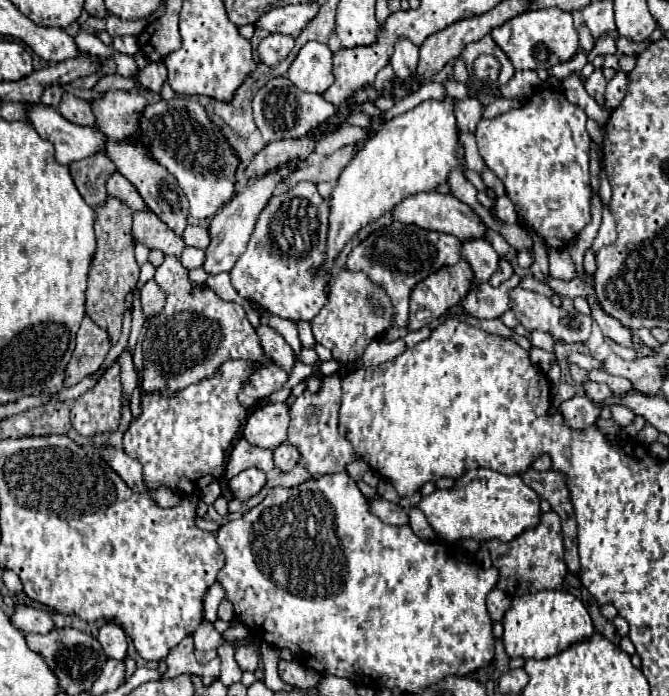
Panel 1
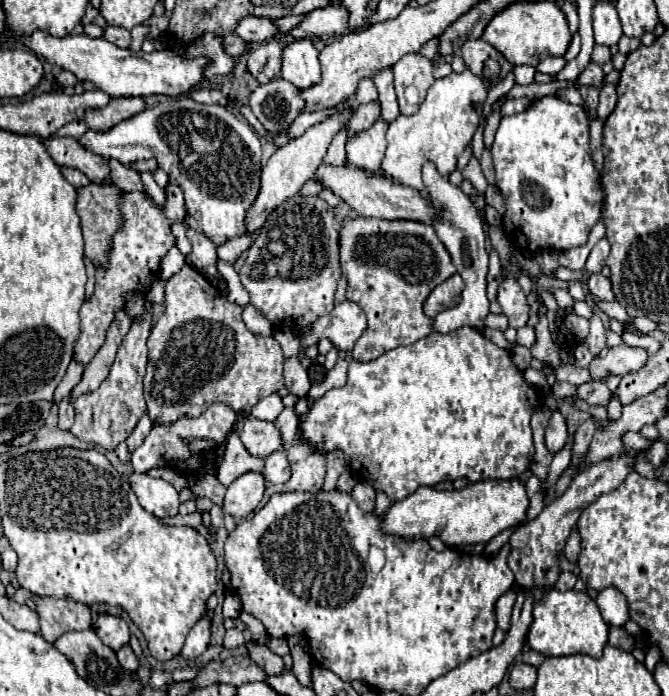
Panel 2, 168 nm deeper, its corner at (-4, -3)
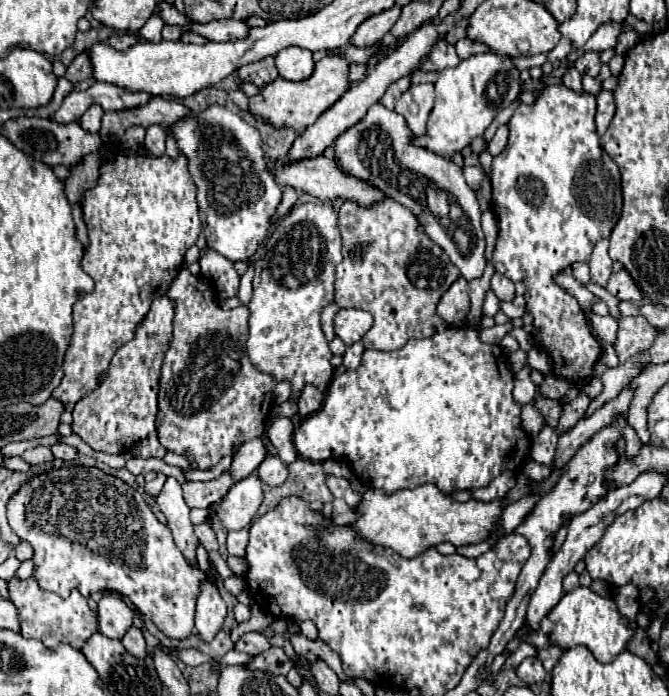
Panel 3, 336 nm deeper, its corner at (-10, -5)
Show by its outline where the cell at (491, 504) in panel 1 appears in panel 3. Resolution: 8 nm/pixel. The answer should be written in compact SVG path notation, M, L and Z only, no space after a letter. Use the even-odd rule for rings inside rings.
M422 484L410 490L396 490L394 494L384 494L382 490L368 488L362 494L362 502L356 506L358 518L352 524L354 532L374 546L392 548L404 558L416 558L424 550L450 542L454 546L476 544L490 536L496 528L496 520L502 512L500 500L492 502L456 502L452 496L442 494L434 484Z

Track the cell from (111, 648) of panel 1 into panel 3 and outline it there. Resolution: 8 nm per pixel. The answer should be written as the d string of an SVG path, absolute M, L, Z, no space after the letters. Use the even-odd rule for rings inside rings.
M104 594L98 602L98 618L100 618L100 632L108 638L120 640L132 626L134 612L124 604L122 598L114 594Z

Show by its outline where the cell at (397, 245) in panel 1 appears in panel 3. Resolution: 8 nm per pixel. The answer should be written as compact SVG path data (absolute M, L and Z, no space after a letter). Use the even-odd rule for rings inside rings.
M384 198L374 206L362 206L354 200L344 200L338 212L338 226L342 232L344 260L336 268L334 302L340 308L360 308L374 316L374 326L362 338L366 348L384 352L398 350L410 338L430 338L432 334L446 328L446 322L442 322L442 318L436 314L436 306L440 296L460 276L460 270L448 260L438 244L434 244L424 232L418 232L418 220L408 208L394 202L392 198Z

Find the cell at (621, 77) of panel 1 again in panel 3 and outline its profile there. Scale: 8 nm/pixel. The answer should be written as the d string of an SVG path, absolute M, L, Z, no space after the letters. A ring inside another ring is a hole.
M602 90L598 96L598 112L596 112L596 126L598 126L598 136L602 136L614 116L616 104L614 104L614 94L608 90Z

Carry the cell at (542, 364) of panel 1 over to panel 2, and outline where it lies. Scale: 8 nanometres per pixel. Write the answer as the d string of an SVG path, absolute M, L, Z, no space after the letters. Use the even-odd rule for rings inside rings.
M516 346L516 348L512 350L512 360L516 362L518 368L526 370L526 368L530 366L530 362L532 362L532 354L530 354L528 348L524 348L524 346Z

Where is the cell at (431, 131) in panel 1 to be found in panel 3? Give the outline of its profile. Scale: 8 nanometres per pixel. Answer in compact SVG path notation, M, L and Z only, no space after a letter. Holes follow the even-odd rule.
M482 52L462 60L456 68L444 68L434 88L436 104L428 118L428 132L424 136L416 136L414 142L440 156L452 156L468 146L476 136L482 136L496 114L516 100L520 92L520 70L508 56Z

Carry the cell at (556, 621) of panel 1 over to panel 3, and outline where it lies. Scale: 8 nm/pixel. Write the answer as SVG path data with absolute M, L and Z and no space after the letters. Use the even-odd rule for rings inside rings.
M578 586L576 590L568 592L548 614L548 618L554 622L554 632L550 634L550 640L554 646L568 650L574 646L586 646L594 658L602 664L612 662L620 652L626 650L628 640L634 636L634 628L630 626L628 618L622 618L618 614L618 606L610 596L594 594L590 588Z

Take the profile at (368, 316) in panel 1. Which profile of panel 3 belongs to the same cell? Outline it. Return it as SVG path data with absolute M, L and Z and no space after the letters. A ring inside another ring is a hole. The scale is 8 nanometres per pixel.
M340 310L334 318L334 330L342 338L346 346L362 340L362 336L370 330L372 316L364 310Z

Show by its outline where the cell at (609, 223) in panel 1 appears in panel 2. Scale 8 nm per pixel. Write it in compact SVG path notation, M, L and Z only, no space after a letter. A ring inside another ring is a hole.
M602 238L590 252L588 260L586 260L586 270L588 274L594 274L594 272L600 272L604 268L604 262L606 262L606 256L610 252L610 244L606 238Z

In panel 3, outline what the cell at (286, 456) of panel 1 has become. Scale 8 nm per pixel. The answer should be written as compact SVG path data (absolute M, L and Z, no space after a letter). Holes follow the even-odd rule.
M266 456L256 472L266 486L280 486L288 478L288 466L278 456Z

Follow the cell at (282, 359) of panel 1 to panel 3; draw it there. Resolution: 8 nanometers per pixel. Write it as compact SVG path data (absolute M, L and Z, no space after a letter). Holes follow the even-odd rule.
M306 386L302 390L302 396L298 398L298 414L302 418L314 414L318 410L318 406L322 406L322 400L324 400L324 394L316 388L316 386Z

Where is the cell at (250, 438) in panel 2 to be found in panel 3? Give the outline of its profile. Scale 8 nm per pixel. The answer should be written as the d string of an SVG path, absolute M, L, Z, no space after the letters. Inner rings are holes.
M254 438L244 442L238 452L232 456L232 464L230 464L230 474L234 474L234 480L242 480L248 474L252 474L260 462L266 458L266 446L262 442L262 438Z

